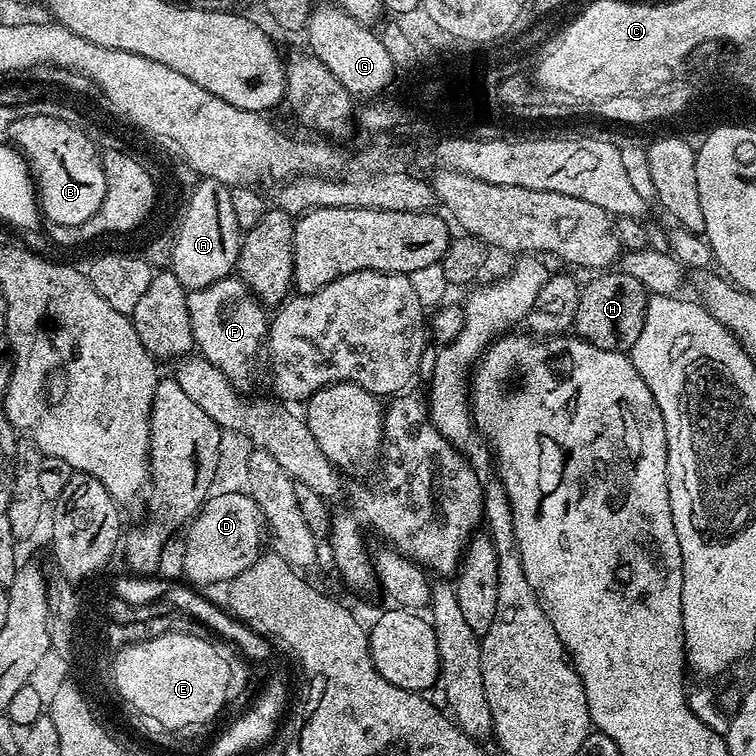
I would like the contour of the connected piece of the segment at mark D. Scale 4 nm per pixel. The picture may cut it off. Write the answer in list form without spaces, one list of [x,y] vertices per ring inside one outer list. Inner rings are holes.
[[[243,490],[232,494],[209,495],[199,512],[192,517],[187,525],[188,537],[184,540],[184,576],[183,579],[189,585],[201,586],[200,584],[220,584],[234,579],[242,570],[249,568],[262,554],[264,544],[264,532],[266,523],[262,510],[257,502],[250,498]]]

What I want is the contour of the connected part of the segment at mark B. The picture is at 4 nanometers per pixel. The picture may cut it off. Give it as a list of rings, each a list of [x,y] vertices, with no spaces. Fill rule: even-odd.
[[[56,117],[23,118],[11,127],[10,141],[31,169],[39,210],[49,225],[78,226],[102,206],[106,194],[104,162],[90,137],[83,128]]]

